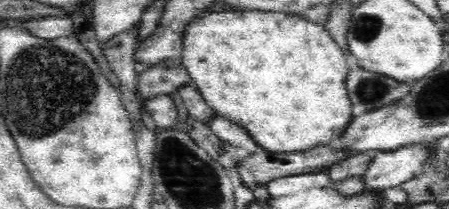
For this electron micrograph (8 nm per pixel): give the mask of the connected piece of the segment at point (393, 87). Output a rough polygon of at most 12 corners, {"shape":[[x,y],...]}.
{"shape":[[352,67],[353,117],[395,103],[411,83]]}

